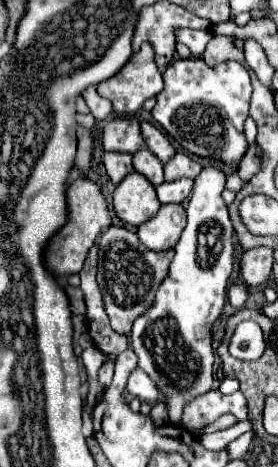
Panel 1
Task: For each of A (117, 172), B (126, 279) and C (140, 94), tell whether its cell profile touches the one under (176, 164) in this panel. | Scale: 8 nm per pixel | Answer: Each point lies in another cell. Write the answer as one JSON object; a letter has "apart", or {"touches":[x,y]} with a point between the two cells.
{"A":"apart","B":"apart","C":"apart"}

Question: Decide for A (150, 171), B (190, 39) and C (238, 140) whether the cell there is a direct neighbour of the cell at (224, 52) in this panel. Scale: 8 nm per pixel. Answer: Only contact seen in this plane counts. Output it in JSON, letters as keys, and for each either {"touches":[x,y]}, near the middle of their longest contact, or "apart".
{"A":"apart","B":{"touches":[207,45]},"C":{"touches":[223,62]}}

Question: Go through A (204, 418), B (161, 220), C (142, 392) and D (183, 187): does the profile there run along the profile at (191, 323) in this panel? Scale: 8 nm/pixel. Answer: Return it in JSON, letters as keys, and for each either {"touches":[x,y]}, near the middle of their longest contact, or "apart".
{"A":{"touches":[190,402]},"B":{"touches":[183,227]},"C":{"touches":[151,380]},"D":{"touches":[191,190]}}

